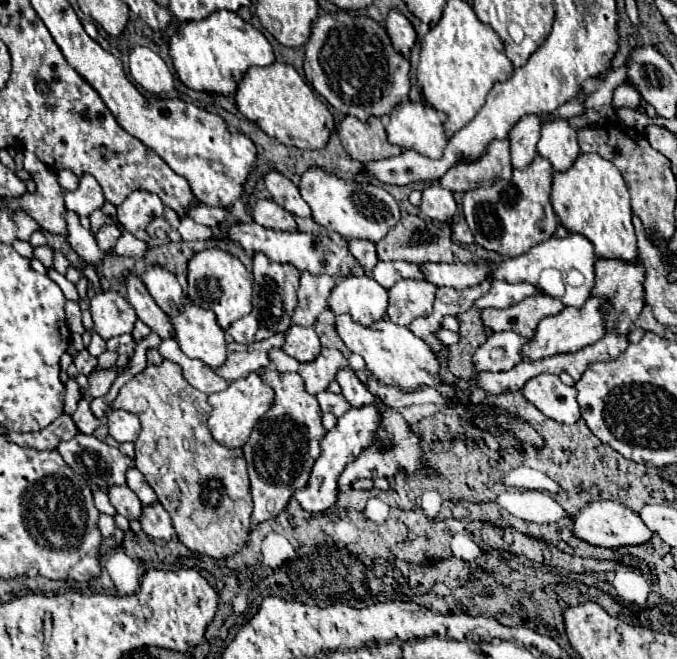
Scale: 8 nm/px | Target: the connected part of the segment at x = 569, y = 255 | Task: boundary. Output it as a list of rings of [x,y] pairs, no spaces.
[[[570,233],[568,237],[564,239],[548,239],[548,241],[542,241],[534,247],[530,247],[530,251],[518,255],[518,257],[512,257],[512,259],[506,259],[502,263],[492,263],[490,265],[490,277],[492,279],[500,279],[500,281],[506,281],[506,283],[530,283],[530,285],[538,285],[538,277],[544,269],[560,269],[562,275],[564,275],[564,281],[566,281],[566,275],[576,269],[578,273],[582,273],[584,277],[584,283],[578,285],[578,287],[570,287],[566,285],[566,293],[562,297],[562,303],[564,305],[570,305],[570,307],[582,307],[586,303],[586,299],[590,297],[590,289],[594,287],[594,245],[584,237],[584,235],[578,235],[578,233]]]

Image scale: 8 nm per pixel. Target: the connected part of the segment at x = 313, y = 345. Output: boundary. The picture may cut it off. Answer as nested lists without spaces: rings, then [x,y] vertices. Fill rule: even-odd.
[[[292,325],[290,331],[286,333],[286,343],[282,349],[284,349],[284,353],[298,359],[300,363],[310,363],[318,357],[320,339],[312,327]]]

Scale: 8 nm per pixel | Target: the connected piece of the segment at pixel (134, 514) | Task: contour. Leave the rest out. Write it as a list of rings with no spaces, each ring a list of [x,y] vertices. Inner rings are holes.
[[[110,487],[108,497],[120,515],[126,519],[140,519],[142,503],[130,487]]]

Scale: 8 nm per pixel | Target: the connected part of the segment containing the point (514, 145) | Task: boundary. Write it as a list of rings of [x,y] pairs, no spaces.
[[[526,115],[522,117],[512,131],[508,133],[510,139],[510,159],[514,169],[526,169],[536,153],[536,143],[540,139],[540,117]]]

